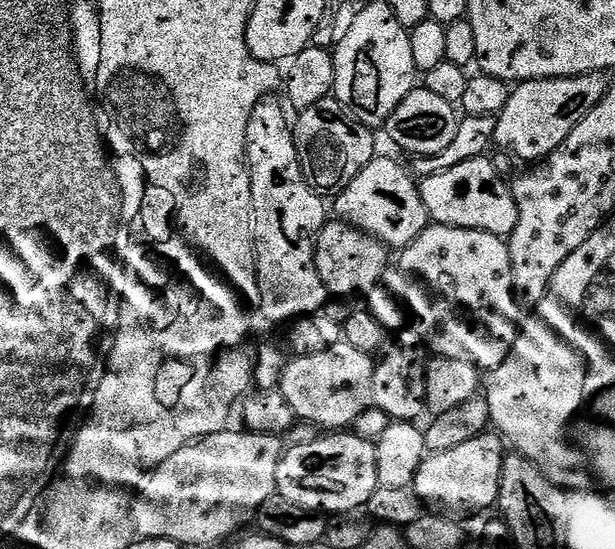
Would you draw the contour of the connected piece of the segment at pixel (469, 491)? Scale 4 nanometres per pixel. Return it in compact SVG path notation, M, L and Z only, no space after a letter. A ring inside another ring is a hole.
M485 434L478 438L470 438L470 442L462 442L462 446L454 446L454 450L442 450L425 455L422 466L416 475L414 485L425 505L443 510L448 514L460 514L456 512L480 512L497 503L500 499L500 475L502 474L502 462L506 455L506 444L499 435Z

